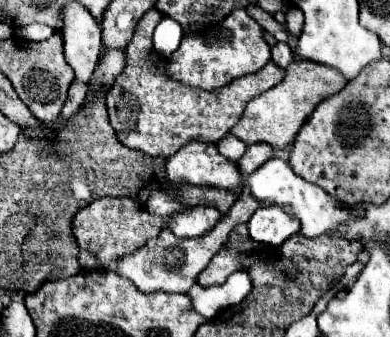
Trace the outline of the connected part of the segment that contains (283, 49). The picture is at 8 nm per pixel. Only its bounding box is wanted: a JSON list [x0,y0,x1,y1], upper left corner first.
[272,43,294,69]

